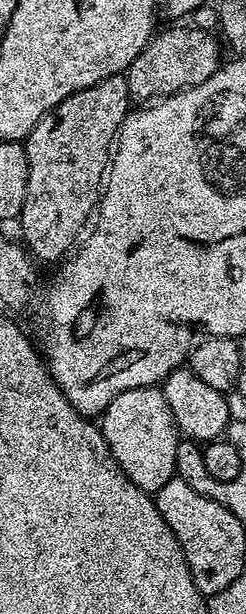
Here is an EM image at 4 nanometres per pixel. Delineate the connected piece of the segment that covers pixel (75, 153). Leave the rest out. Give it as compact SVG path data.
M124 74L112 75L59 101L24 140L27 197L23 197L19 216L20 238L38 260L64 260L89 214L98 210L117 133L130 110L131 98Z

